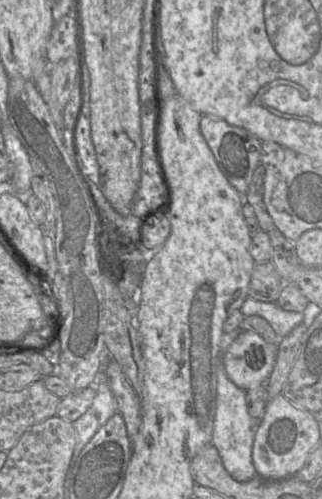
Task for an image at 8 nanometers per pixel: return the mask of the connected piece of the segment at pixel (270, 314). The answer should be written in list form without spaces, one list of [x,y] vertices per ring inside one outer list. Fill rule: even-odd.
[[[247,297],[240,311],[245,316],[256,315],[264,318],[281,338],[288,335],[303,321],[302,312],[283,310],[276,302],[263,302]]]

